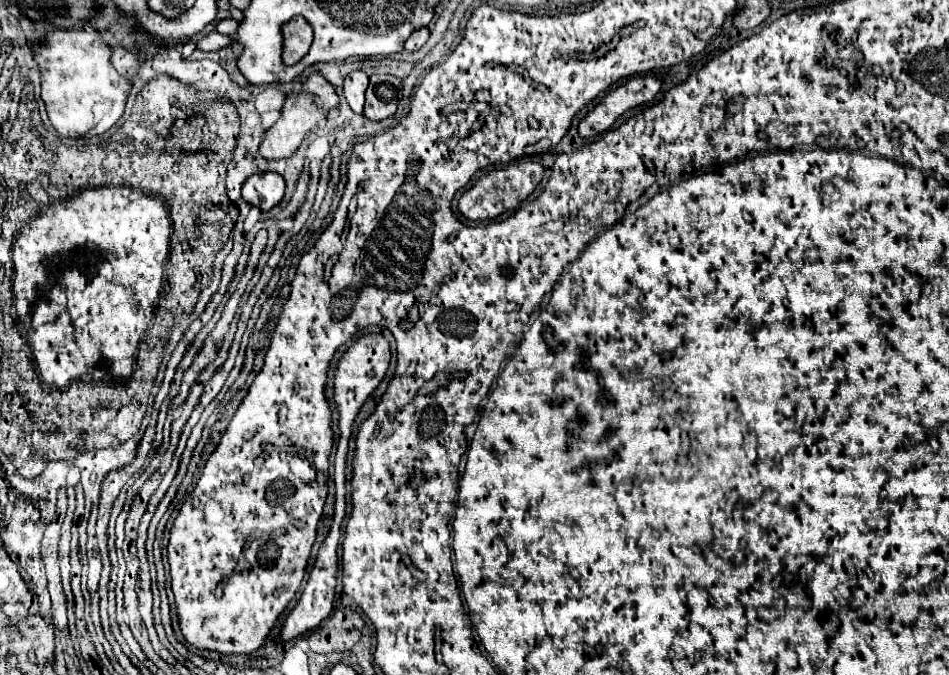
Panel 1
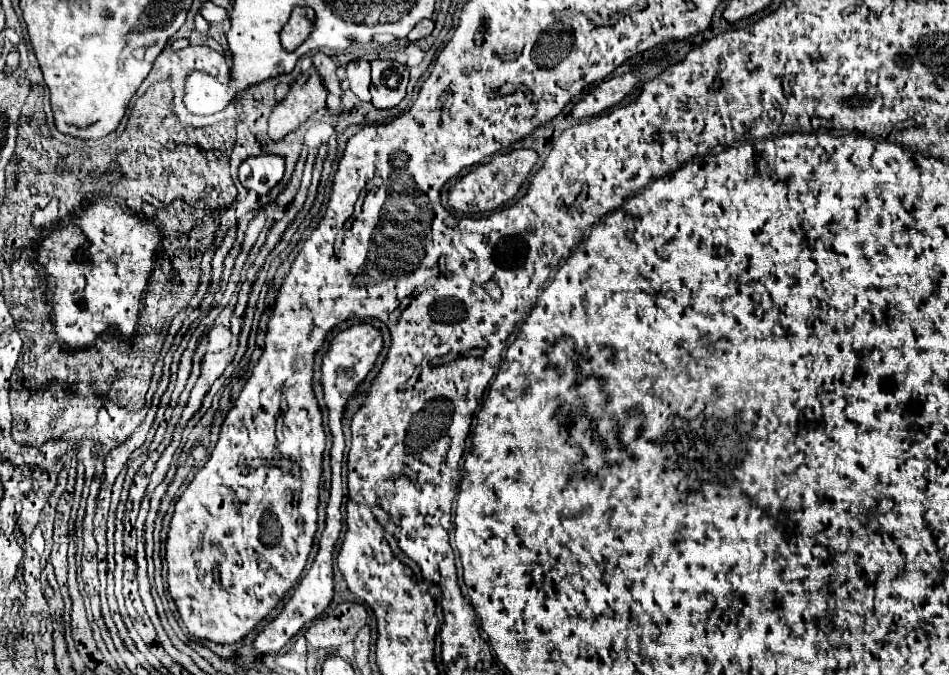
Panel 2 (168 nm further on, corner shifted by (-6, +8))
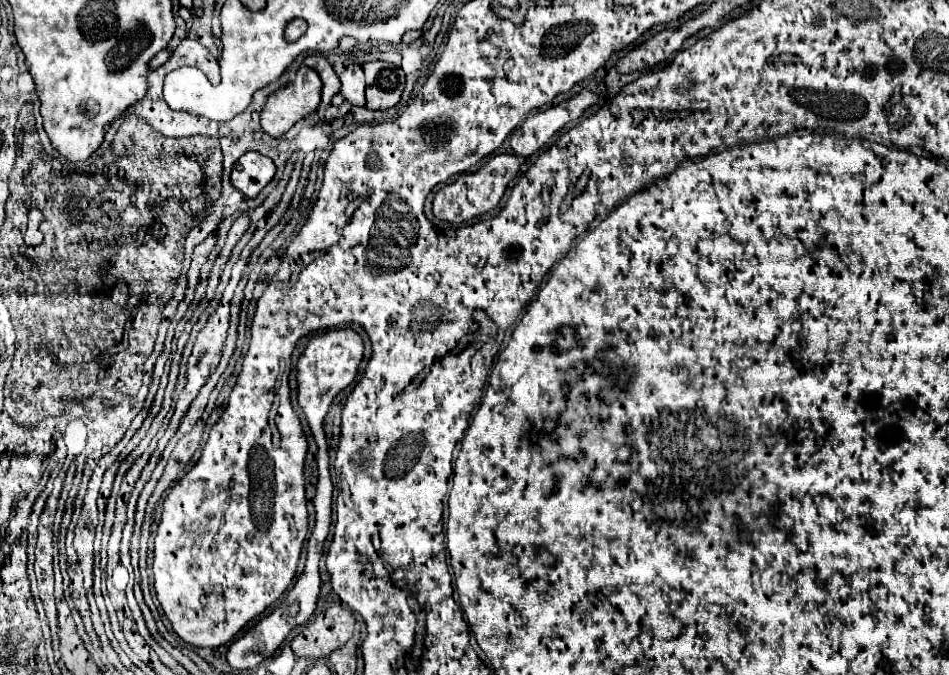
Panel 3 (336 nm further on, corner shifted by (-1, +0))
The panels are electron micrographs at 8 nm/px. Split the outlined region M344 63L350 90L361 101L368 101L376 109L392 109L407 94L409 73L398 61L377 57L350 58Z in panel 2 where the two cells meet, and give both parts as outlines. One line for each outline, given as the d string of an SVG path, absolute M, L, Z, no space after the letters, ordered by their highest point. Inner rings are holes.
M377 57L371 62L371 103L376 109L392 109L407 94L409 73L406 66L398 61L380 60Z
M350 58L350 63L344 63L350 90L361 101L371 101L369 91L371 85L371 62L368 58Z

